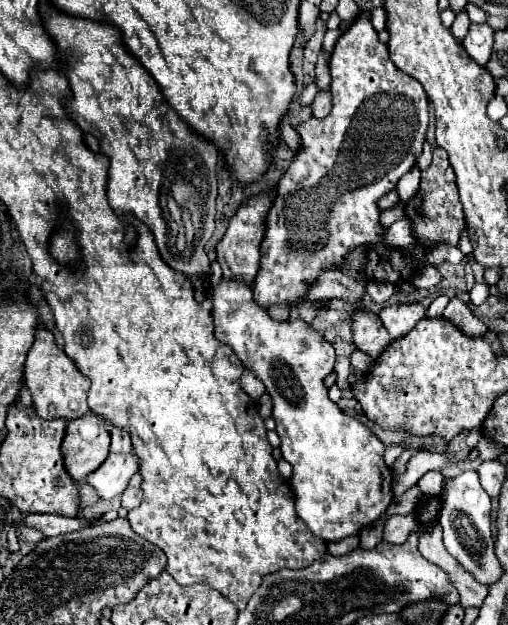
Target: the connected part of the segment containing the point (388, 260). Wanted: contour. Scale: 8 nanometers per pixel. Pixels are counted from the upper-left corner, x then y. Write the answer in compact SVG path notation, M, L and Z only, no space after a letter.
M360 16L350 30L346 30L330 56L330 76L332 76L332 110L324 120L310 118L298 128L302 146L282 176L278 184L276 200L268 212L266 236L260 246L260 268L254 278L254 300L266 308L272 304L288 304L302 298L312 286L314 278L324 270L338 266L348 252L360 244L370 244L366 278L396 284L398 280L408 280L418 270L414 264L396 248L382 244L384 228L378 224L380 210L376 206L378 198L396 188L396 182L412 170L418 156L422 154L422 144L426 140L428 128L428 96L418 80L404 74L394 66L388 56L386 44L378 40L370 18Z

